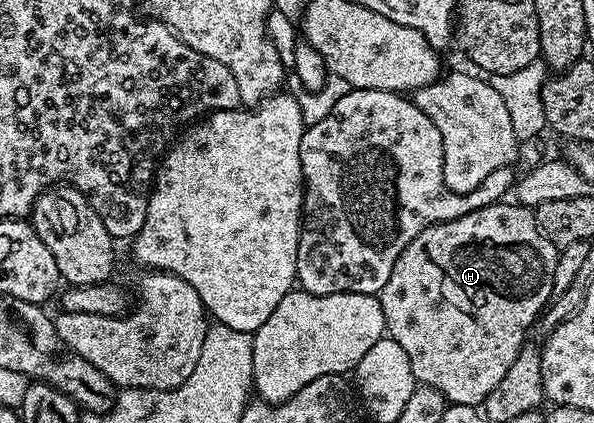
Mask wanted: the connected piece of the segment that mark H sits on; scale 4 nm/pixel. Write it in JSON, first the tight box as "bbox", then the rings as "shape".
{"bbox":[379,201,559,407],"shape":[[[500,201],[477,209],[473,213],[465,213],[465,217],[457,217],[453,221],[435,223],[426,227],[397,257],[397,265],[393,265],[393,273],[389,273],[389,281],[379,290],[381,309],[385,313],[387,322],[386,334],[405,349],[409,357],[409,365],[413,365],[413,377],[416,384],[424,387],[437,389],[444,395],[448,404],[469,405],[479,407],[501,385],[501,377],[509,373],[509,365],[517,361],[517,353],[528,342],[527,330],[536,326],[537,320],[543,314],[548,303],[553,298],[553,269],[557,269],[557,257],[559,251],[552,243],[539,232],[539,226],[535,220],[535,213],[532,208],[521,207],[514,201]]]}

